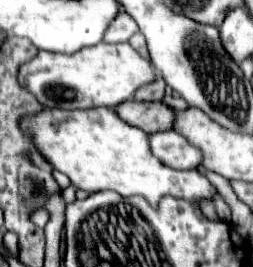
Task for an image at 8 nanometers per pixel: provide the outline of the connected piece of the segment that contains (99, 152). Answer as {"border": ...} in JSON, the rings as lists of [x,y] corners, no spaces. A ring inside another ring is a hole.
{"border":[[[42,109],[22,117],[20,129],[28,133],[36,151],[54,169],[68,175],[72,185],[88,193],[110,189],[124,197],[144,195],[152,205],[156,205],[162,195],[188,199],[192,203],[216,195],[216,189],[198,171],[174,171],[156,161],[148,149],[148,135],[142,129],[124,123],[112,109]]]}

